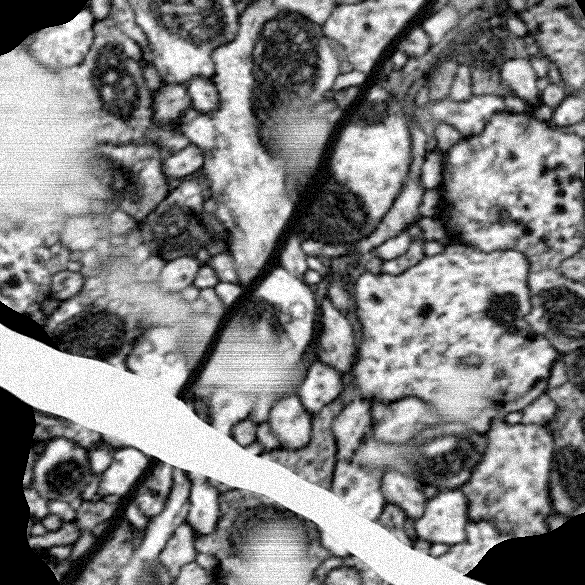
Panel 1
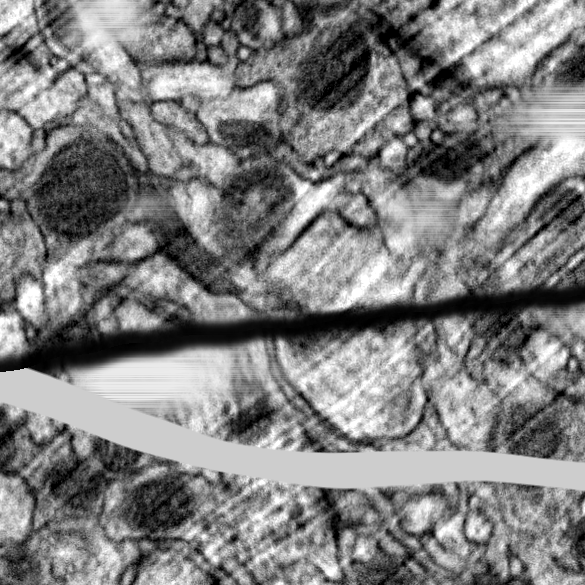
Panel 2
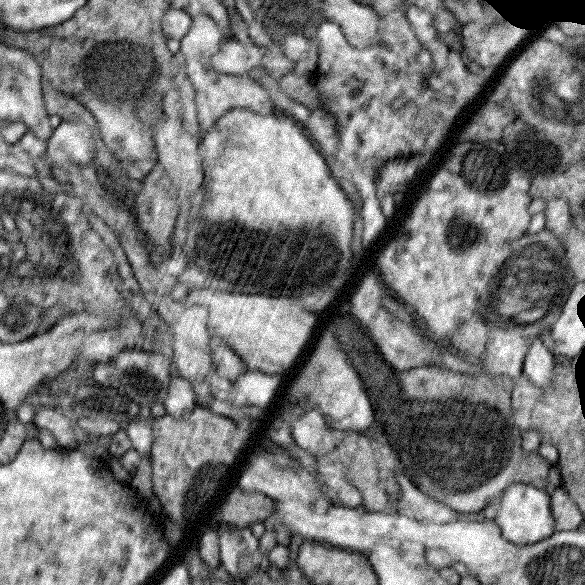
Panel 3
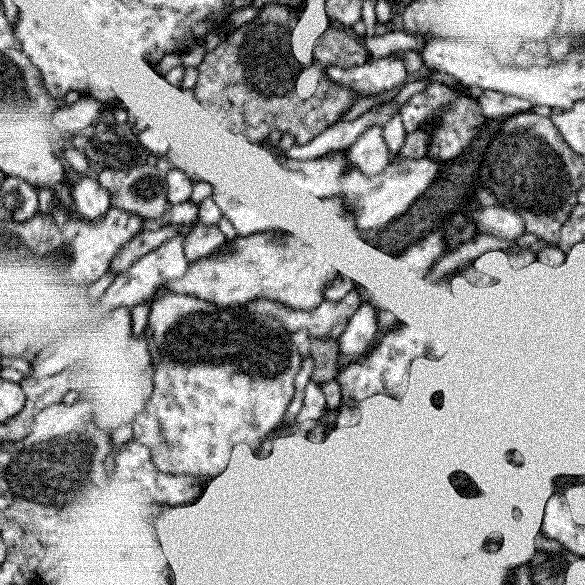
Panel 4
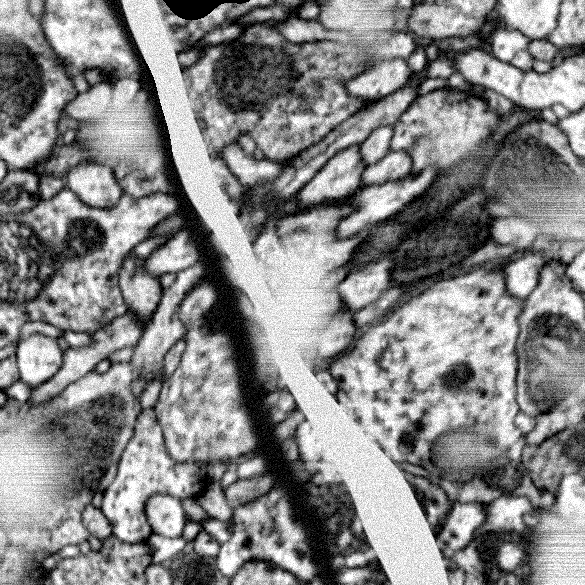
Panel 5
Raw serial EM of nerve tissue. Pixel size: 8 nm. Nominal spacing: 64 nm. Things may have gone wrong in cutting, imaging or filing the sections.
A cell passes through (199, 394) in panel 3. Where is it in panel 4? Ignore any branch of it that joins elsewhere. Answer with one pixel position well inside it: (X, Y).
(187, 213)

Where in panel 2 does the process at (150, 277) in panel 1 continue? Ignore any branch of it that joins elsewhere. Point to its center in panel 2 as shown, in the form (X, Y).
(393, 150)

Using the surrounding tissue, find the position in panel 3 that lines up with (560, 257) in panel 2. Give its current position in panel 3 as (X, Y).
(36, 276)

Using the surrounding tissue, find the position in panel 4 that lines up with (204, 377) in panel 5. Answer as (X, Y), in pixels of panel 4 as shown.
(183, 396)

